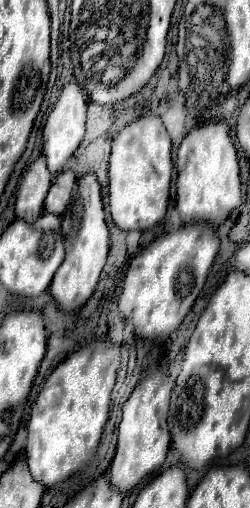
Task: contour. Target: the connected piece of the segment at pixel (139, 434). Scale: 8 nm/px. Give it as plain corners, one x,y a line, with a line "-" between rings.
154,366
146,372
146,376
134,388
130,400
124,404
122,422
118,428
116,456
106,474
112,488
116,488
120,492
130,492
138,482
142,482
148,474
156,472
164,464
168,446
170,446
168,406
170,406
172,388
174,388
174,382
170,380
168,370

